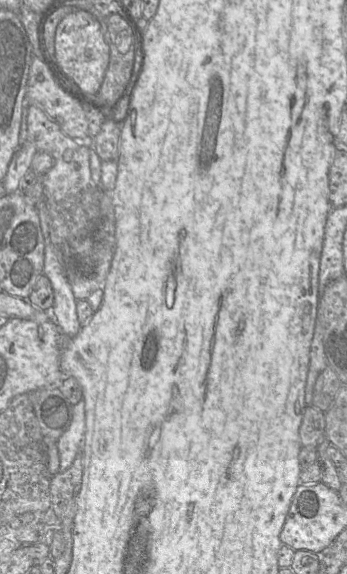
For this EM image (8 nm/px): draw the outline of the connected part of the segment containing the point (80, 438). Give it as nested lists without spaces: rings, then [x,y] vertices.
[[[81,399],[73,406],[73,414],[69,427],[58,438],[57,448],[60,458],[59,472],[66,471],[77,454],[83,454],[85,439],[85,404]]]

